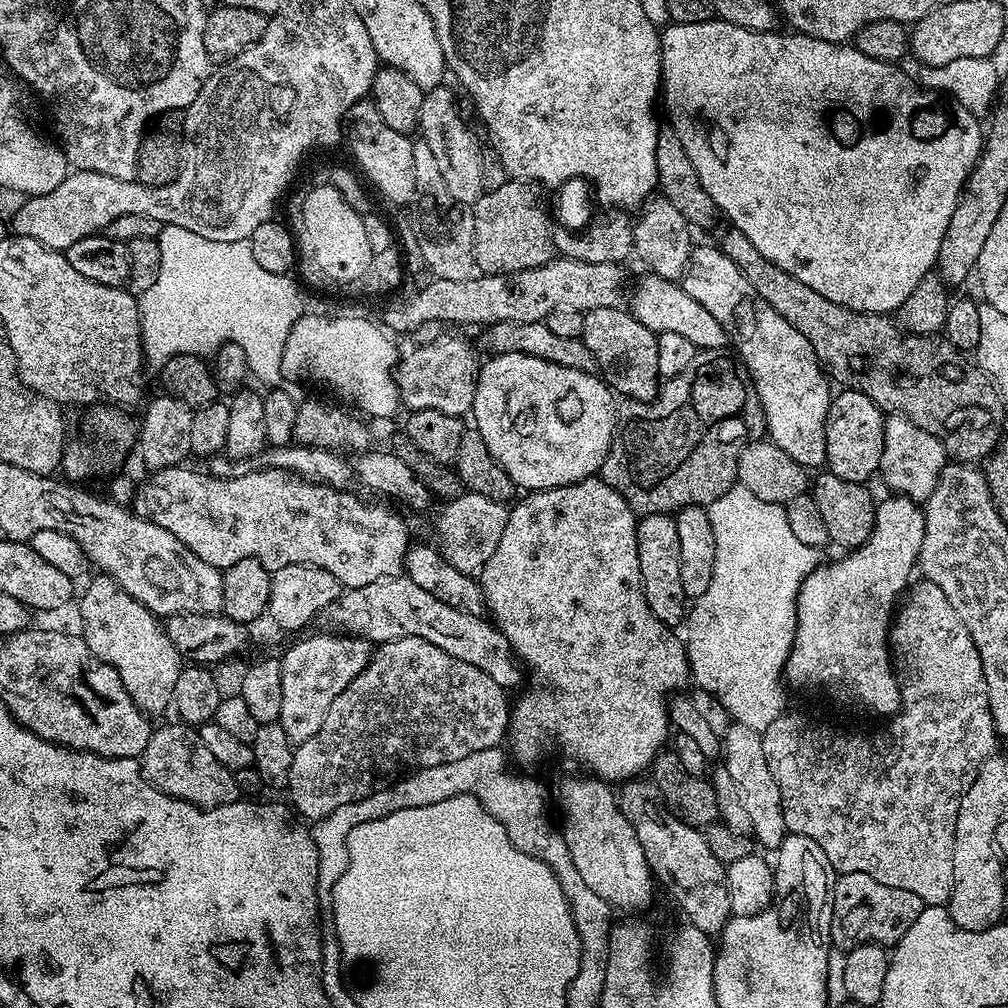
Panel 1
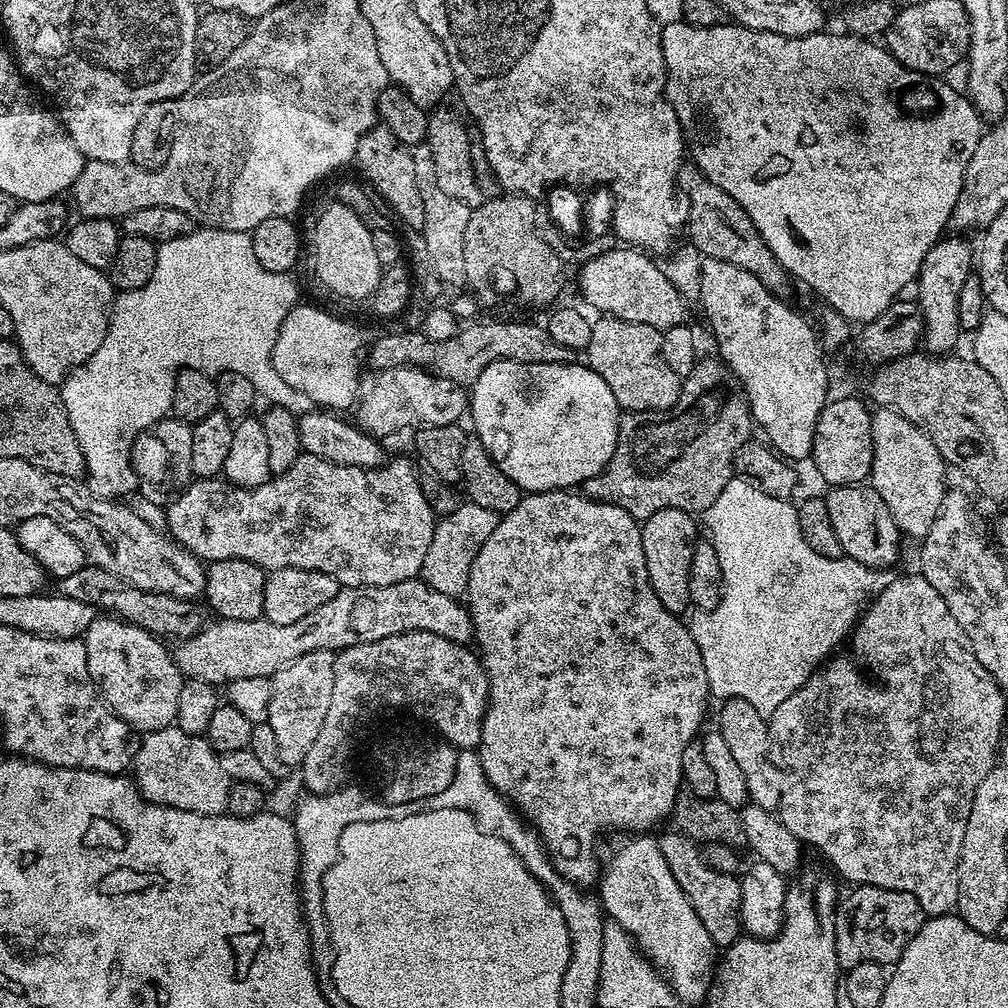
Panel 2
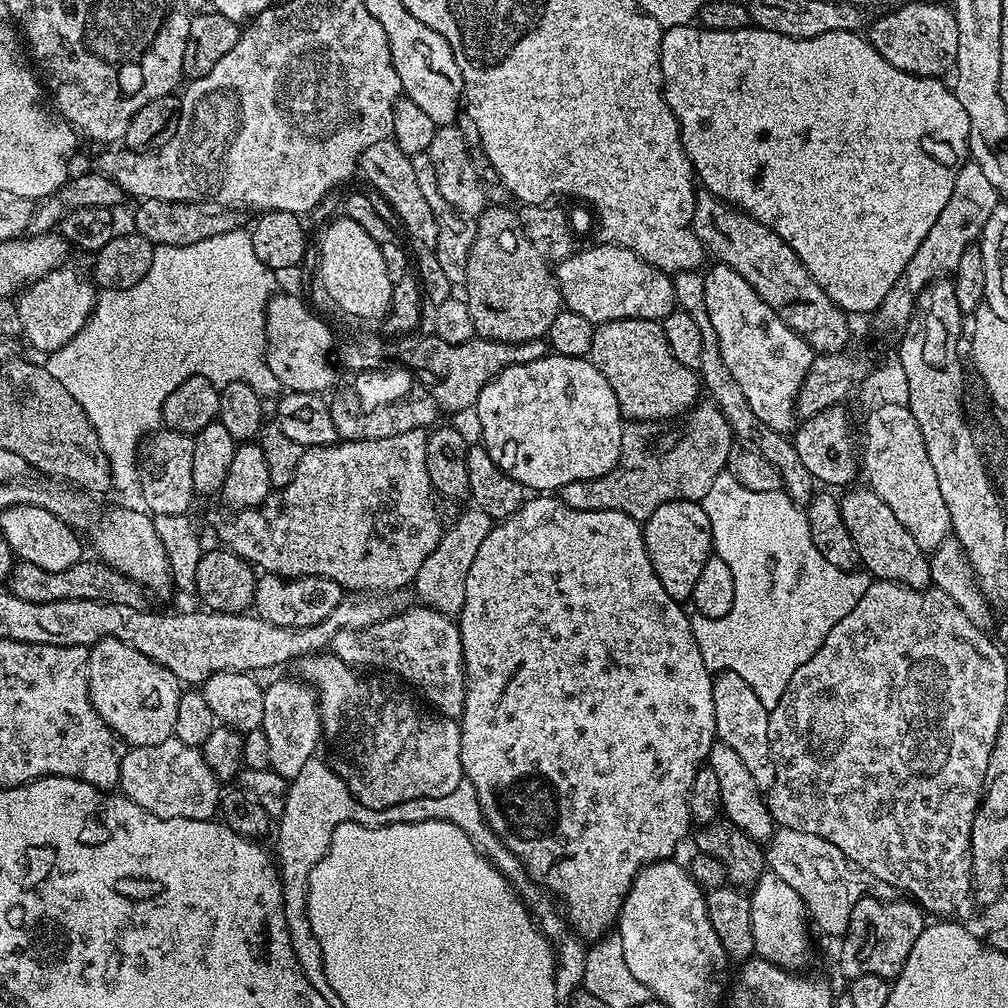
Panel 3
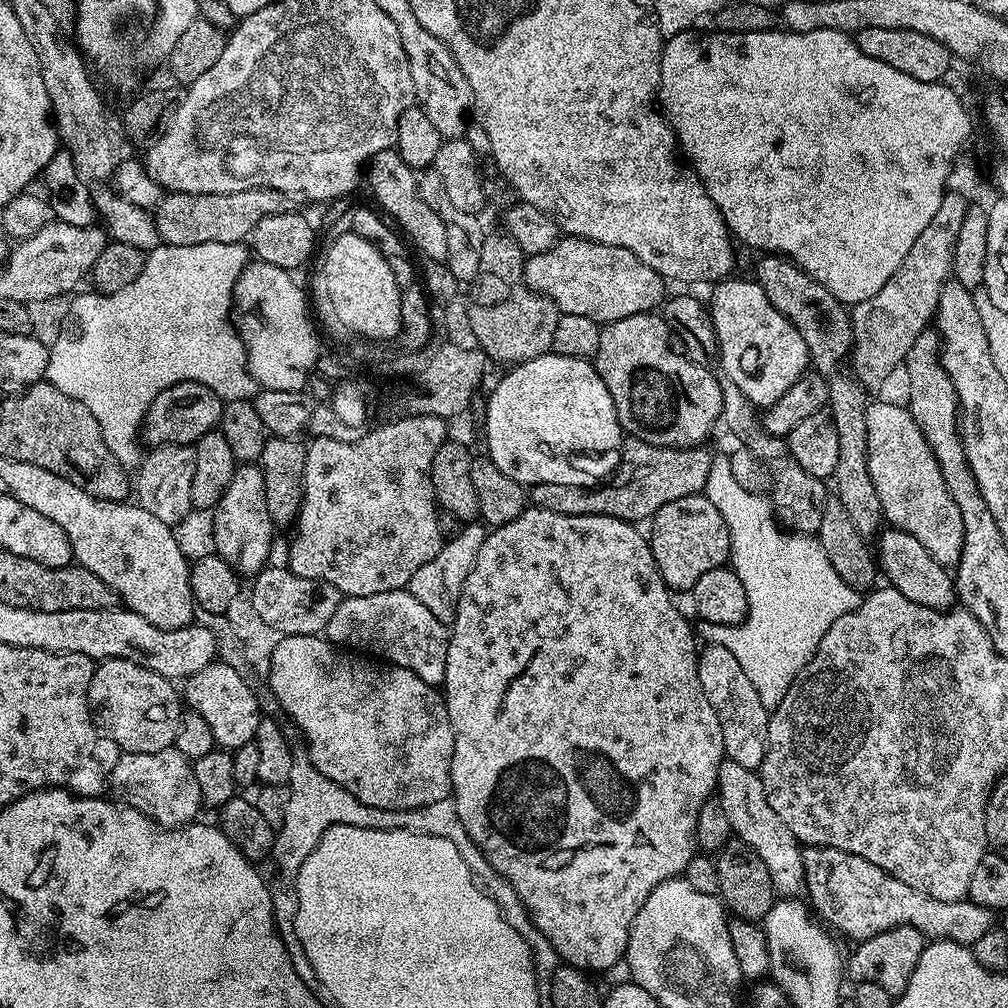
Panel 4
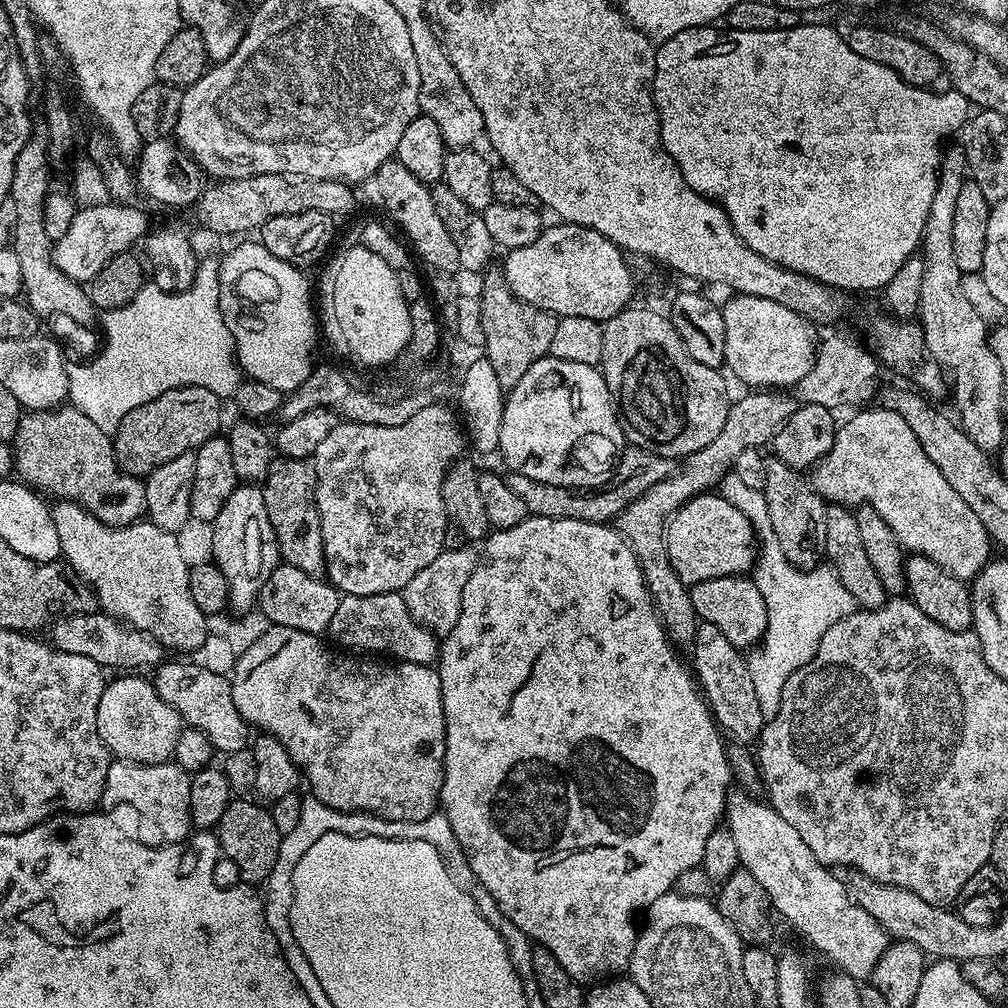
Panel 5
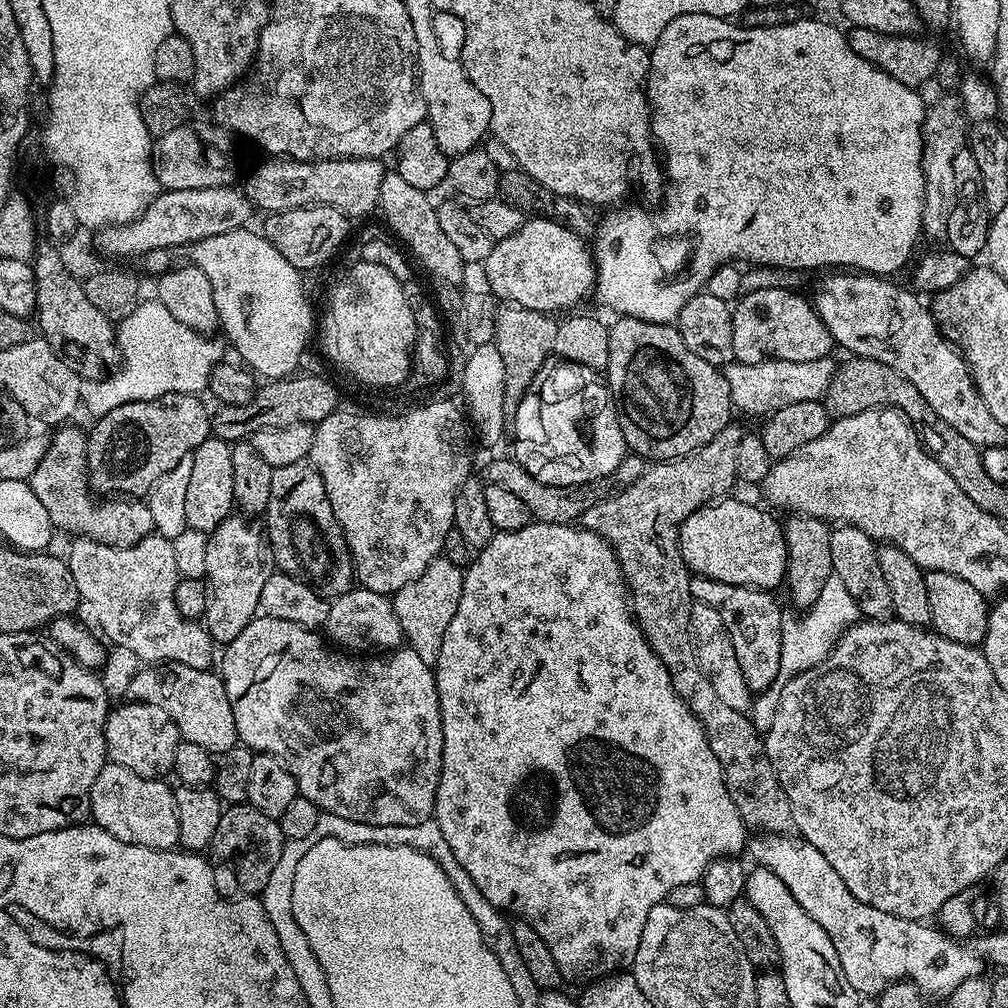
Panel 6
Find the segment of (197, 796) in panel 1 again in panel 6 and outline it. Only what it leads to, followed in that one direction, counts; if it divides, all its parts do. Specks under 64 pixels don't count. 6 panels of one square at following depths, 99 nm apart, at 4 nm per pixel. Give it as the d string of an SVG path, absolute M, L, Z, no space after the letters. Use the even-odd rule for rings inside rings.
M111 762L105 763L104 769L98 774L98 778L90 790L91 823L114 834L114 838L118 838L122 842L130 842L134 846L146 846L163 852L175 849L180 843L178 810L176 809L176 793L173 785L168 785L168 782L164 778L142 778L138 774L134 774L134 770L126 770L126 766Z

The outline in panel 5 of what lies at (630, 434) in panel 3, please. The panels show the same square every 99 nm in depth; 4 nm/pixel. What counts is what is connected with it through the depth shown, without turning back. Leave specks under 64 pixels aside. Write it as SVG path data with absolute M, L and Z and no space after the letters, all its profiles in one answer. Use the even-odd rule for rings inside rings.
M631 446L625 447L616 461L616 470L612 473L606 486L599 490L573 490L554 486L546 482L534 482L517 472L508 472L506 479L510 490L526 502L529 513L542 518L558 518L559 520L581 520L595 524L608 524L615 521L630 502L634 502L650 486L662 482L674 470L674 464L669 457L659 456L650 450L642 450Z

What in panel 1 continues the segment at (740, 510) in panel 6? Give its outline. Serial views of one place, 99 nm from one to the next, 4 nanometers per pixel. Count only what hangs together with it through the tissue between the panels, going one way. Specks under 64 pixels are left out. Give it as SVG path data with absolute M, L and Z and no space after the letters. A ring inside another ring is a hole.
M659 512L639 517L636 525L638 538L638 566L646 606L654 610L654 618L669 626L683 625L686 620L686 597L682 590L682 550L678 546L678 526L671 515Z

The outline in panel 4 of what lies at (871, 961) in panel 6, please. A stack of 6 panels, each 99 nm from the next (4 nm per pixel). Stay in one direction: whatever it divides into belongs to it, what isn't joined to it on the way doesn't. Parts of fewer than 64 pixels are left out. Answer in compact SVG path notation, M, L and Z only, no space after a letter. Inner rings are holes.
M725 758L720 764L716 782L718 798L722 802L722 810L726 810L726 818L730 818L730 826L735 839L746 842L746 846L750 846L750 850L754 850L758 854L758 858L762 858L762 862L766 862L766 870L770 870L772 887L776 889L781 897L795 897L799 893L796 891L801 891L804 888L804 853L795 834L785 826L782 818L778 818L778 814L774 814L766 790L760 781L759 771L746 766L738 766L738 762Z

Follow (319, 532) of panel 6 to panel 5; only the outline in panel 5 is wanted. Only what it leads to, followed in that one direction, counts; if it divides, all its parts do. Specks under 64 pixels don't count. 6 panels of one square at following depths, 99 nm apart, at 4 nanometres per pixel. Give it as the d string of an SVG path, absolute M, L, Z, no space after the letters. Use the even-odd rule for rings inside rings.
M289 458L273 459L268 476L262 481L264 489L264 505L270 518L270 526L276 535L280 547L280 559L290 566L298 566L298 570L306 570L306 574L320 576L324 572L324 543L320 530L320 516L316 513L316 470L308 460L292 460Z

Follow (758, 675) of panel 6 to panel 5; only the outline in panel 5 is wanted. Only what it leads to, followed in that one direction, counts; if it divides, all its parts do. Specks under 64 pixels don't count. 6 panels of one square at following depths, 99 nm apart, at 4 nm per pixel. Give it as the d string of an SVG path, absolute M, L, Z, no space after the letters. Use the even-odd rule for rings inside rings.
M743 576L710 578L691 585L694 610L701 621L718 626L736 648L751 650L759 645L768 629L768 607L755 579Z

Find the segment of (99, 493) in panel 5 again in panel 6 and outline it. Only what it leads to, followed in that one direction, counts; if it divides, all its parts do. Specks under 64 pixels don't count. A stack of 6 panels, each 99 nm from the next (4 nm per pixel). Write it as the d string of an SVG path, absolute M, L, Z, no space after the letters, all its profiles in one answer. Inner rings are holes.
M60 426L53 431L56 433L51 433L46 454L42 462L38 462L38 470L34 470L30 481L34 494L38 494L43 508L50 513L53 529L60 531L61 528L64 532L73 532L73 537L115 548L134 546L142 542L142 538L153 535L156 531L154 518L143 499L97 499L88 484L88 442L85 433L68 427L72 426Z

